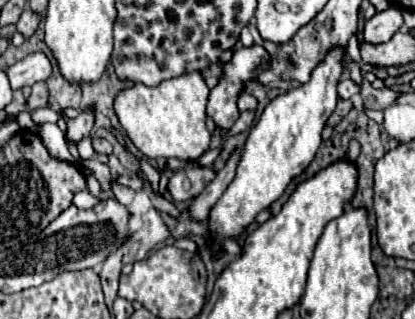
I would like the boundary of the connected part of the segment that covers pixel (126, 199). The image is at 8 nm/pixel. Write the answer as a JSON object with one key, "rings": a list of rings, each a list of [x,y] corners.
{"rings":[[[113,182],[113,194],[115,194],[115,198],[121,202],[121,204],[129,204],[131,200],[133,200],[133,196],[135,196],[135,190],[133,188],[127,188],[127,186],[121,186],[121,184],[115,184]]]}

